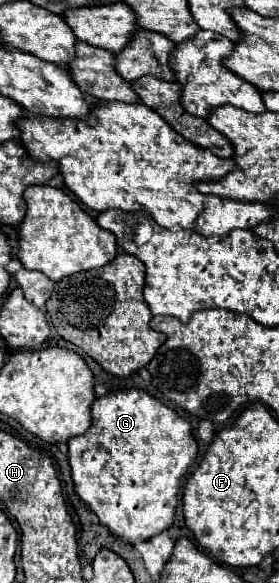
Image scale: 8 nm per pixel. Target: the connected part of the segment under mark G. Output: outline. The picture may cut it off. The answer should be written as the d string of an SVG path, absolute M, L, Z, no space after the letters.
M136 388L96 398L92 404L90 428L84 434L68 440L68 458L72 460L70 464L76 494L88 504L92 512L96 512L104 526L108 526L120 540L128 544L134 544L136 540L150 540L174 524L178 490L196 456L198 444L190 424L158 400L154 414L154 398L148 392Z

